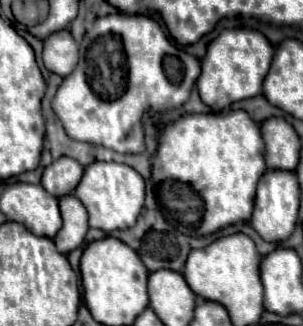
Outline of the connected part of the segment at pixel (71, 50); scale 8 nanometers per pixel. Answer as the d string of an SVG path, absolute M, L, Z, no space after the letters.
M59 30L57 34L51 34L45 38L43 48L43 64L49 72L59 76L69 76L79 60L79 48L69 30Z

